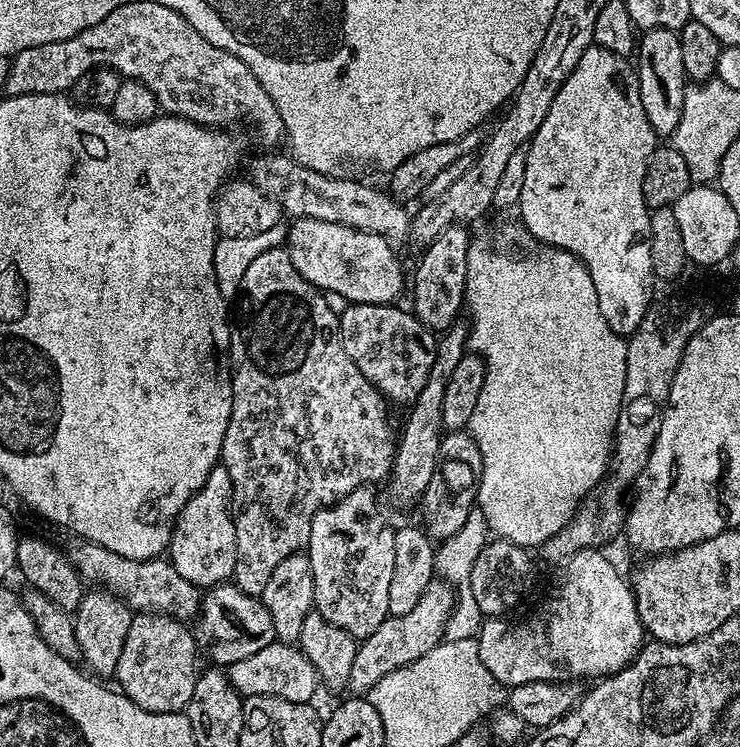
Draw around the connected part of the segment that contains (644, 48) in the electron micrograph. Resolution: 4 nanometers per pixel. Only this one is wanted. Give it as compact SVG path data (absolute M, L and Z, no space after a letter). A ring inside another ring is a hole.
M649 28L639 37L634 53L634 67L638 78L638 90L642 98L642 110L650 118L650 126L657 137L671 137L682 122L682 106L686 91L686 77L682 66L682 42L679 32L665 28Z

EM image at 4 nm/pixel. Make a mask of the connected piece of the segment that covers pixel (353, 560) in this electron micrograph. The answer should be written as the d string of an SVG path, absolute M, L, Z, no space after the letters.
M371 487L355 488L329 508L314 514L310 526L310 542L306 555L314 574L314 611L322 614L326 622L346 630L346 634L364 641L374 634L388 615L390 602L390 577L394 575L394 534L396 528L388 525Z

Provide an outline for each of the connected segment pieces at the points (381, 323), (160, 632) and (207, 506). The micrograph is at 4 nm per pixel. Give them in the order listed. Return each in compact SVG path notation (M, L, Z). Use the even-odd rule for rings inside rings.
M349 303L345 312L339 313L342 350L350 354L350 362L393 405L411 405L422 394L430 366L434 366L437 337L411 311L390 304Z
M141 612L133 615L130 622L130 634L126 634L126 646L122 646L122 658L118 658L114 680L115 683L120 683L117 684L119 691L142 710L154 714L184 712L190 702L190 694L194 694L194 682L198 675L196 656L198 657L196 637L187 623L169 616L160 616L156 612Z
M218 462L210 470L206 482L202 482L202 490L198 490L198 494L194 494L180 512L172 528L172 540L168 543L166 556L172 561L174 570L186 578L186 582L198 589L207 590L232 580L237 554L230 474L226 474L224 465Z

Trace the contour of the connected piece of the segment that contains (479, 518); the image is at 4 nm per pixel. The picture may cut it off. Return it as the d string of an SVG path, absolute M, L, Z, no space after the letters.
M479 506L472 508L465 525L458 530L457 534L449 539L441 541L436 548L435 554L435 577L443 580L449 587L454 588L454 603L452 612L444 627L445 639L447 641L471 640L479 635L479 630L484 621L483 612L478 609L474 599L473 590L470 588L470 574L473 573L474 562L478 554L490 542L492 531L486 514Z

